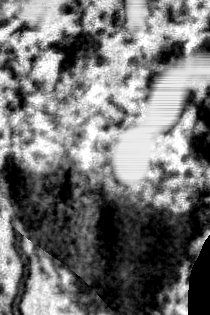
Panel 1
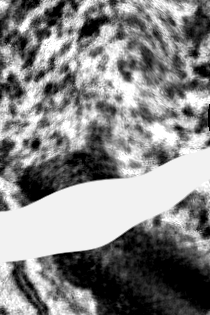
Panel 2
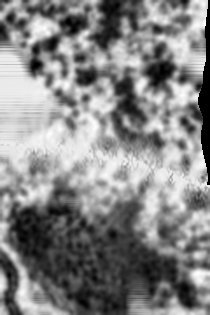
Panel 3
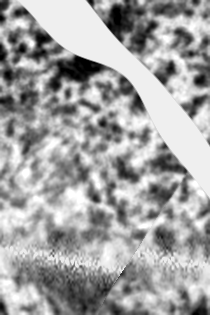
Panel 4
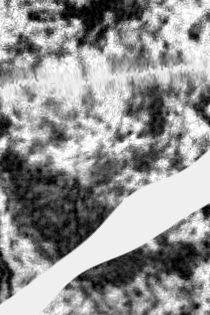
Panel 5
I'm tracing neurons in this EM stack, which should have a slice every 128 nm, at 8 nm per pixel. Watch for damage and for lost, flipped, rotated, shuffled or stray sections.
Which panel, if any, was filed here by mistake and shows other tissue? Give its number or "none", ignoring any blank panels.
none

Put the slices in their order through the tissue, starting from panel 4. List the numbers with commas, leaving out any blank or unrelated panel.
4, 5, 3, 1, 2

